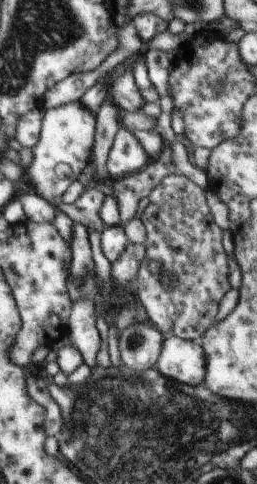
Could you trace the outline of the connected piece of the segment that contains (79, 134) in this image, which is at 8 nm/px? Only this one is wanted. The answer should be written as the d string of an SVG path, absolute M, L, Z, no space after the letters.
M73 101L61 107L48 109L43 125L43 135L33 151L33 161L24 168L27 182L35 185L37 193L63 207L63 195L75 181L80 181L89 165L95 161L97 130L100 129L100 116L83 101Z

